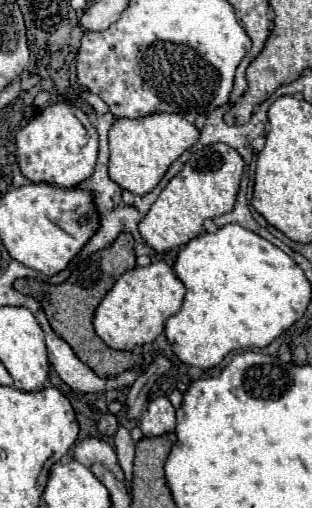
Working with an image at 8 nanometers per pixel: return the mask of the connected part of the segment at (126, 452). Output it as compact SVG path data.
M118 427L116 435L114 435L114 445L116 445L116 455L118 455L118 461L120 461L120 467L124 469L124 475L126 475L126 485L130 489L132 459L134 459L134 441L132 441L128 429Z

